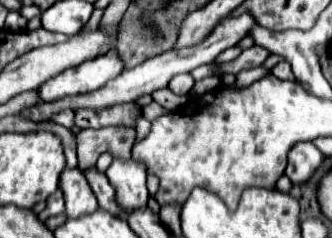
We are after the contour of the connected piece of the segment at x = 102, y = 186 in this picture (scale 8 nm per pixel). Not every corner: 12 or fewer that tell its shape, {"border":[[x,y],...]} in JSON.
{"border":[[97,168],[87,180],[97,196],[99,208],[119,216],[121,208],[115,190]]}

